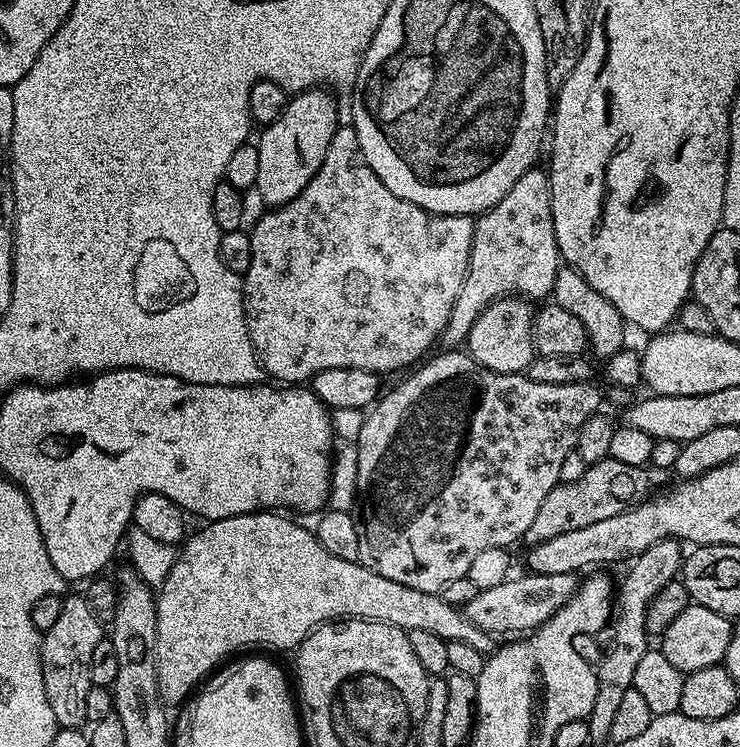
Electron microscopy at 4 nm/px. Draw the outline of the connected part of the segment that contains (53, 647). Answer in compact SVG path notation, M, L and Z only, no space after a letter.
M83 595L67 596L60 601L60 613L54 626L50 626L50 630L43 633L40 641L42 682L46 682L46 698L50 702L50 710L54 710L57 725L60 728L80 728L86 721L86 694L90 693L93 686L90 678L90 658L98 647L98 642L106 639L106 628L98 618L94 618L94 610L90 610Z

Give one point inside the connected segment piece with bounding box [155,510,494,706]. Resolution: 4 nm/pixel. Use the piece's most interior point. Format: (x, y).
(258, 580)

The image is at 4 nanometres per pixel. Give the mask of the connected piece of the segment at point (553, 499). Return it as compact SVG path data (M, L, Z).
M611 458L599 460L587 465L585 473L574 482L558 483L550 494L546 494L546 499L542 501L542 506L538 506L538 518L530 522L526 540L529 545L540 544L543 540L558 538L558 534L567 534L569 530L579 530L581 526L591 526L594 522L602 522L605 518L614 518L614 514L622 514L626 510L635 508L641 500L649 495L647 467L629 466L627 462L618 462Z

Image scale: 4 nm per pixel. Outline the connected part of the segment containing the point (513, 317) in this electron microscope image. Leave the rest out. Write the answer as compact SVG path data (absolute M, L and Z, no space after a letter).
M504 296L490 305L484 313L470 326L466 341L466 351L474 357L483 368L505 374L523 373L534 355L532 347L532 313L533 305L527 299L518 296Z

